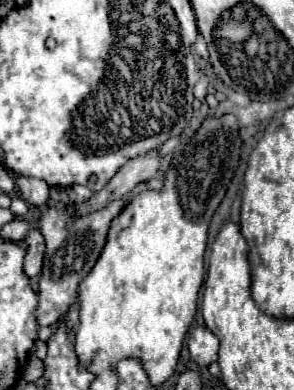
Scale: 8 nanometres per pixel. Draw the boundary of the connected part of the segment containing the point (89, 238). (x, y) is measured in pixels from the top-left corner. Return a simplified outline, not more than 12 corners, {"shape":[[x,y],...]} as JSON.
{"shape":[[129,199],[87,217],[49,207],[39,327],[67,315]]}

